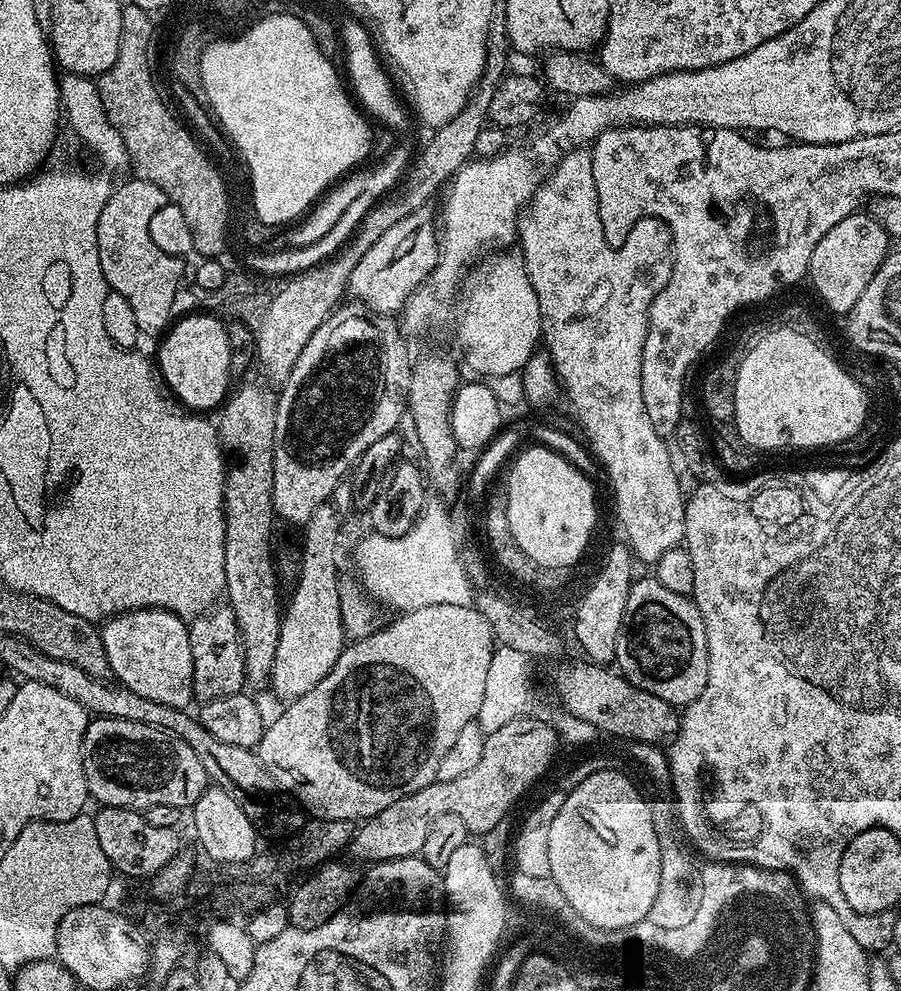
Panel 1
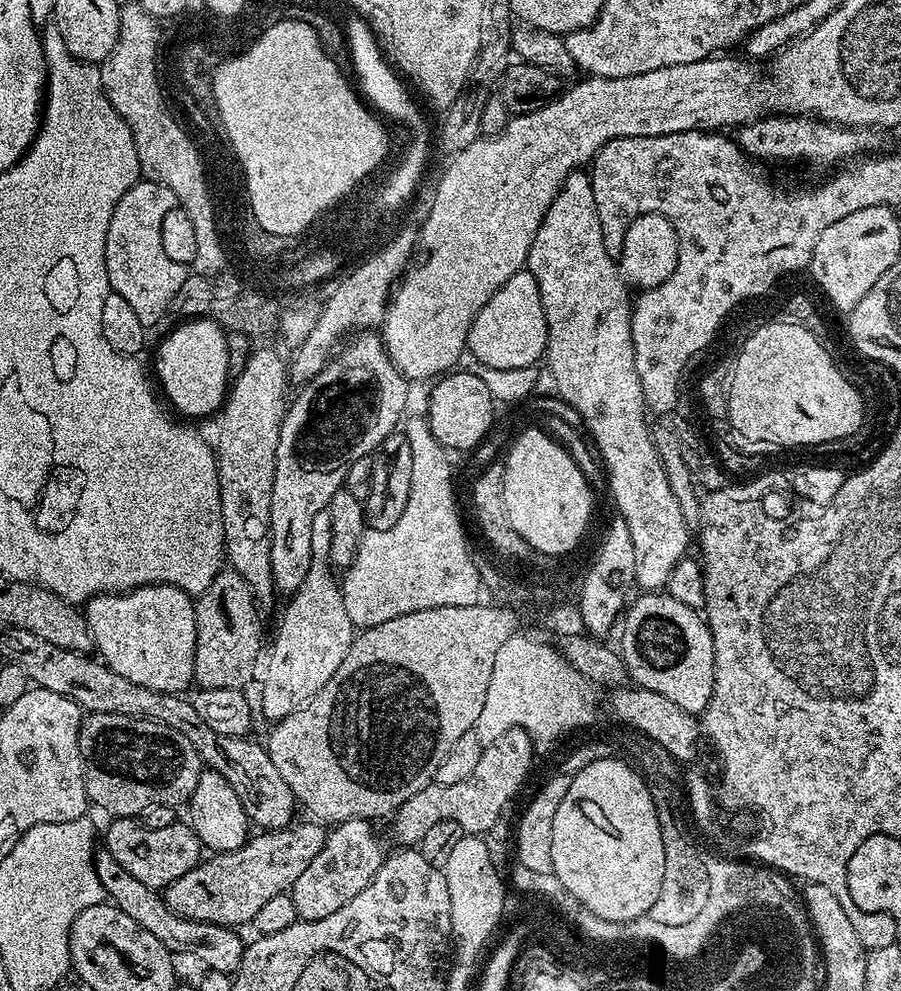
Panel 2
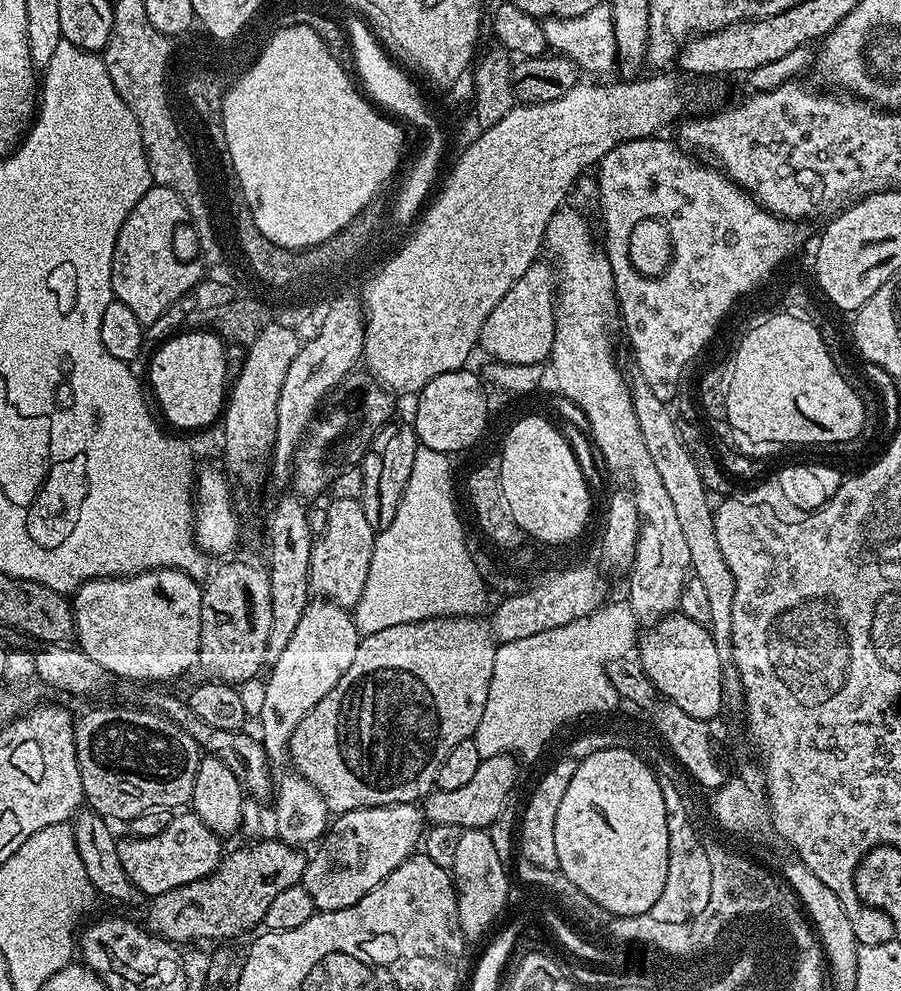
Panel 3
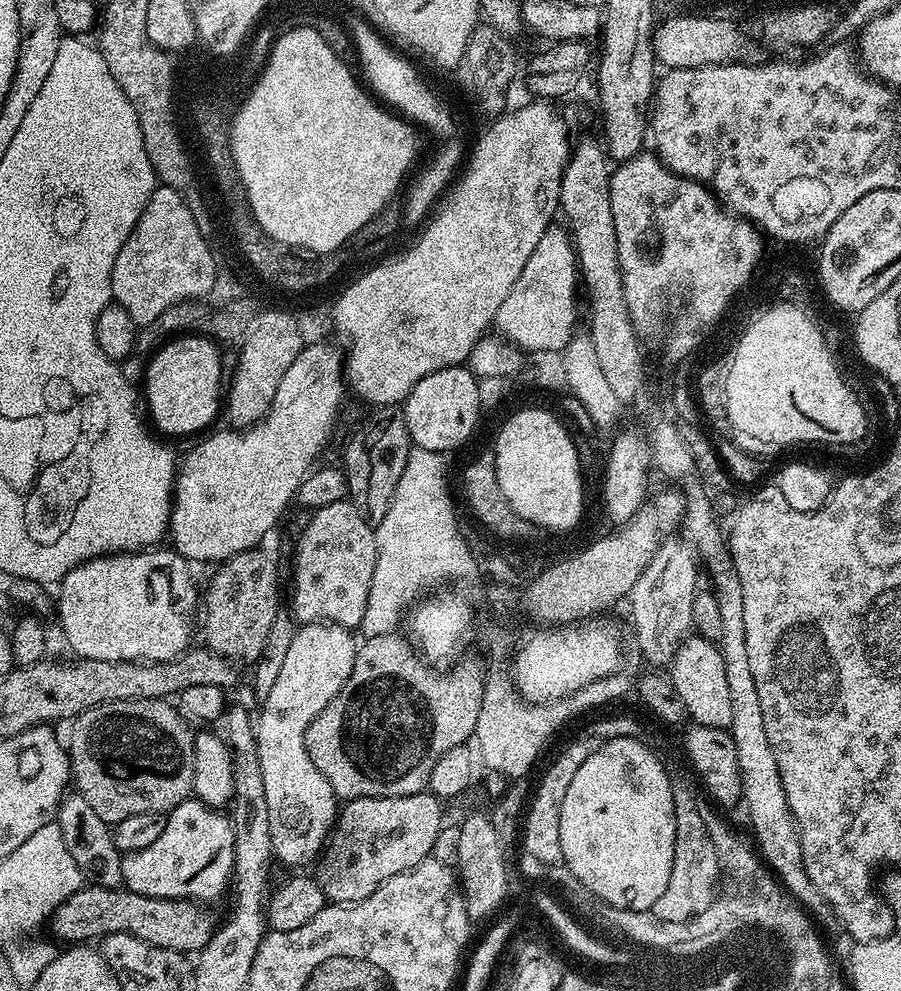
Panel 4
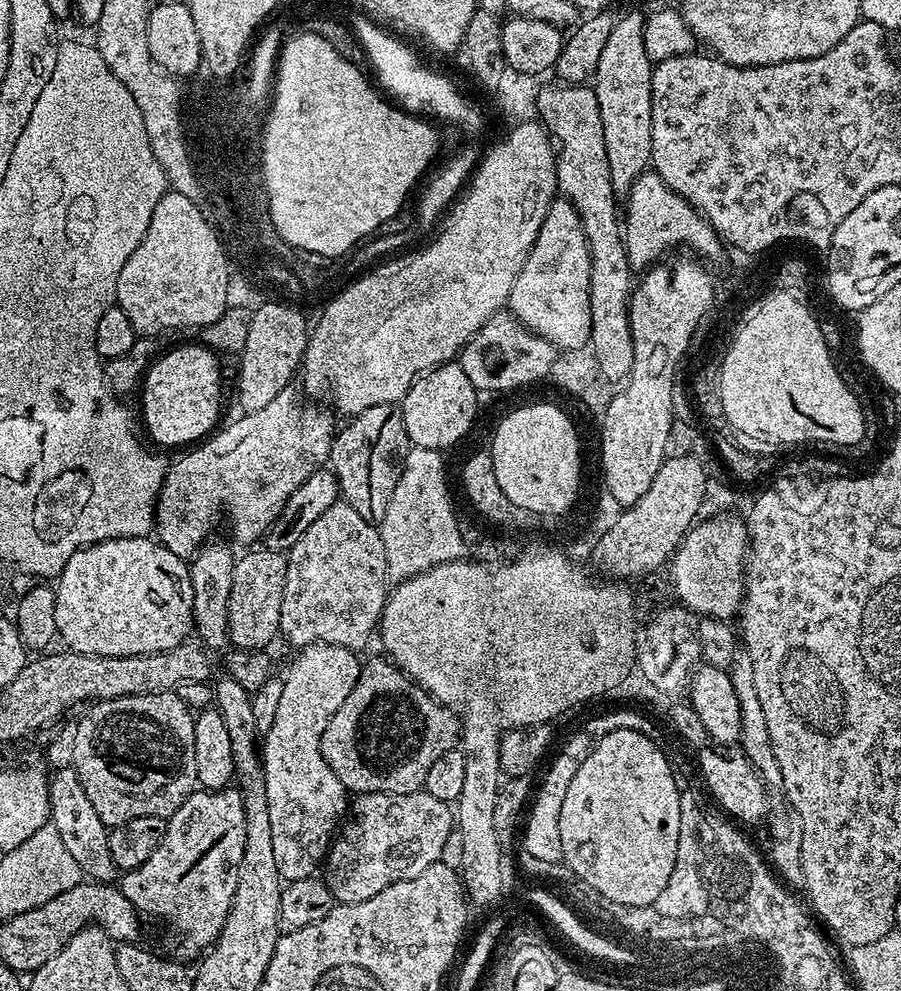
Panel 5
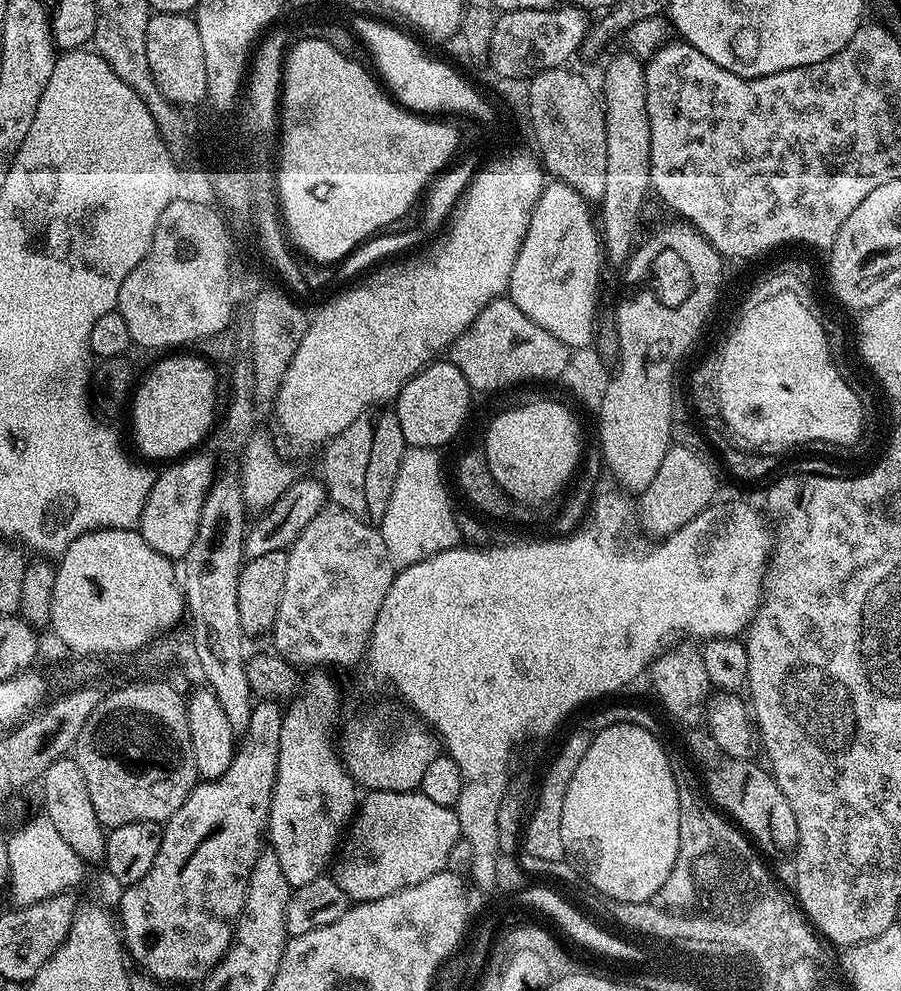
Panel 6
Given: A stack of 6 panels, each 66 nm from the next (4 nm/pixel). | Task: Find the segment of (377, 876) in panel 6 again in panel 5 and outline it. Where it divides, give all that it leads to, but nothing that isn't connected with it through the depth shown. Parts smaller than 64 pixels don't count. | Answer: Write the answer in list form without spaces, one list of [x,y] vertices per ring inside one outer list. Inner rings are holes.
[[[426,791],[410,794],[359,793],[351,801],[346,819],[339,825],[332,843],[328,846],[328,855],[322,861],[322,879],[332,891],[336,904],[366,902],[366,898],[374,898],[378,890],[386,890],[386,886],[399,880],[418,878],[422,870],[440,863],[442,846],[453,831],[453,809],[446,802],[438,802],[438,798],[430,798]]]

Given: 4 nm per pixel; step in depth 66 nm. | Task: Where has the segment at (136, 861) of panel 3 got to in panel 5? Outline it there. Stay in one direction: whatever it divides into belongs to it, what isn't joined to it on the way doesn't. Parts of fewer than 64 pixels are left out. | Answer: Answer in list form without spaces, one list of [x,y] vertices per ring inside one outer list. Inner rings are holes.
[[[229,786],[219,790],[197,790],[192,793],[190,798],[186,798],[186,802],[182,802],[182,806],[175,814],[167,817],[167,822],[166,834],[162,838],[162,842],[158,842],[158,850],[154,850],[154,854],[150,854],[150,858],[146,858],[146,862],[142,862],[142,866],[123,873],[119,877],[118,887],[122,894],[126,894],[126,898],[130,898],[132,907],[137,912],[145,917],[153,916],[154,919],[161,920],[168,927],[168,932],[172,935],[173,942],[180,947],[182,955],[197,955],[196,957],[199,957],[216,943],[222,926],[226,922],[226,914],[230,914],[230,906],[234,902],[234,890],[238,890],[238,870],[242,866],[242,850],[246,846],[246,810],[240,797],[239,787]]]

